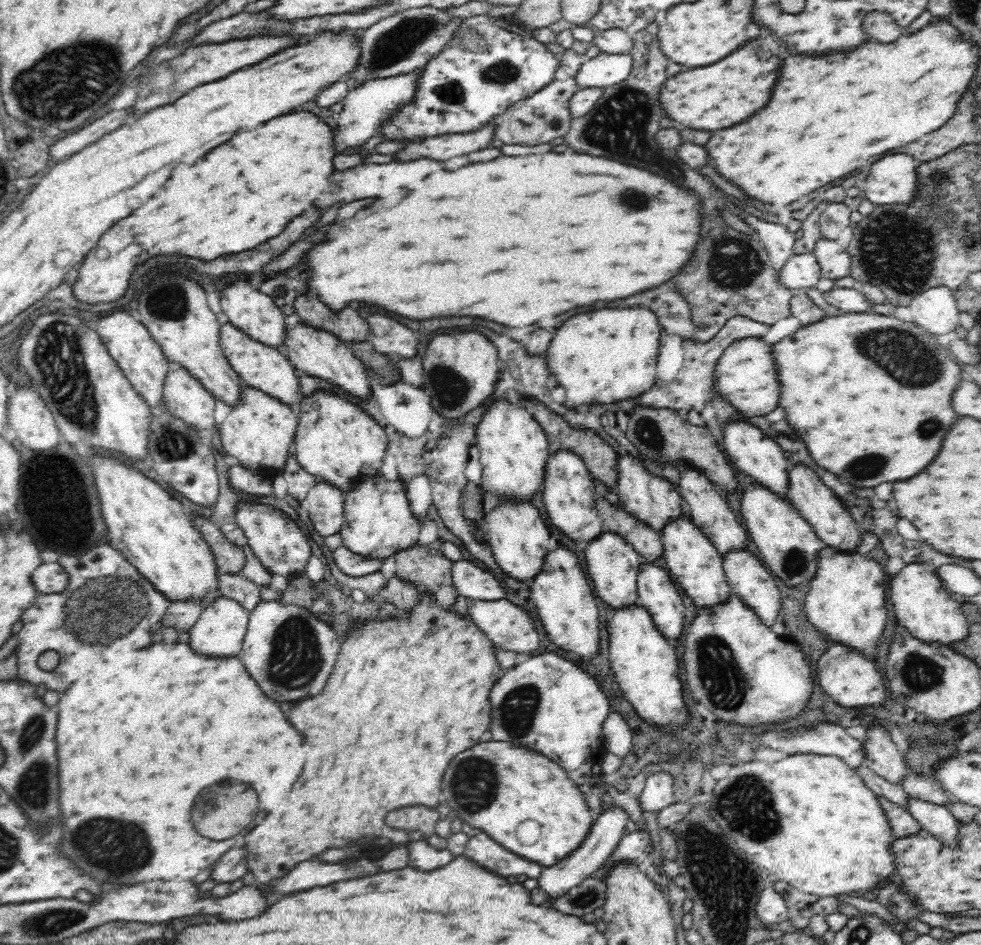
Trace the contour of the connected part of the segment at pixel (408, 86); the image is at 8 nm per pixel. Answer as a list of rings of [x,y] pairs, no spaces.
[[[420,69],[406,74],[399,74],[398,76],[368,80],[362,86],[358,86],[356,90],[352,90],[348,94],[348,98],[343,100],[344,106],[342,111],[334,114],[333,120],[331,121],[336,154],[340,154],[340,152],[344,153],[346,148],[364,144],[372,136],[380,134],[382,124],[386,124],[398,112],[398,108],[414,102],[416,90],[418,90],[419,86],[418,76],[420,76]]]

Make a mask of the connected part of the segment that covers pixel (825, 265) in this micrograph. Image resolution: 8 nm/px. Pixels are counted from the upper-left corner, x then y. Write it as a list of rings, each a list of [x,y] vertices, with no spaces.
[[[822,239],[814,246],[814,255],[820,264],[822,276],[831,279],[844,278],[850,275],[850,253],[836,240]]]

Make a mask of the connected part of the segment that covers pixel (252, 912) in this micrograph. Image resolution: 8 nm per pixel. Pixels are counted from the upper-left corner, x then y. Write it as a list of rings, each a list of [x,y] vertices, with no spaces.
[[[256,884],[243,886],[238,891],[227,894],[220,898],[220,902],[230,902],[230,910],[216,912],[224,920],[246,920],[262,914],[268,906],[266,896],[262,894],[262,887]]]

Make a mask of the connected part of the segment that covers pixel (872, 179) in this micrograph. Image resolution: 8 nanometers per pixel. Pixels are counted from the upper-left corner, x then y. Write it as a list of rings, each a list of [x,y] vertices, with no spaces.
[[[907,154],[876,158],[861,182],[862,197],[875,205],[911,203],[917,194],[917,170],[921,163]]]

